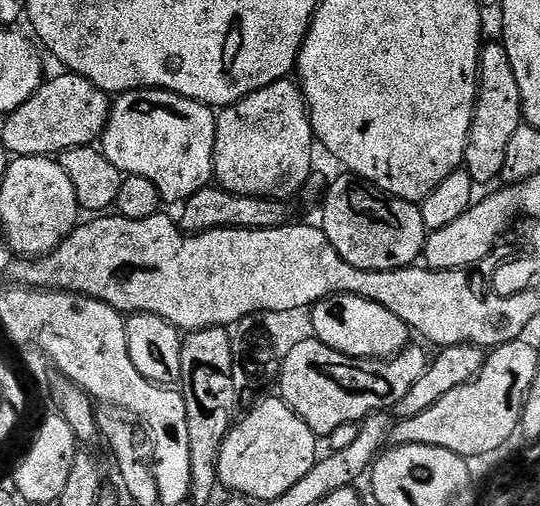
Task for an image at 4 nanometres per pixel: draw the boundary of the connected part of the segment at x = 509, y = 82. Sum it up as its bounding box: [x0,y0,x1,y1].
[464,43,523,185]

